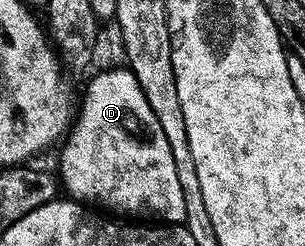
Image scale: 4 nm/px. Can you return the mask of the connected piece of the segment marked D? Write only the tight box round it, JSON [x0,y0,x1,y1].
[60,68,187,226]

